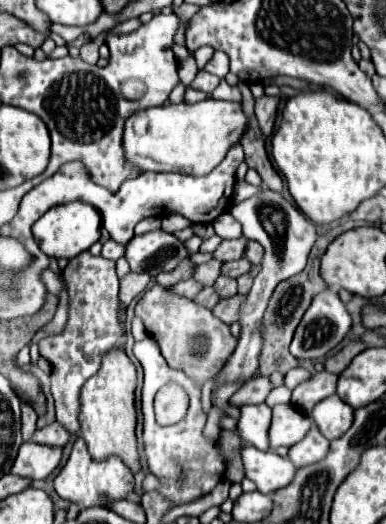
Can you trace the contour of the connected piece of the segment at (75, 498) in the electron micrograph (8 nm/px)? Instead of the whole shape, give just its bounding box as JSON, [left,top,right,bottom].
[53,438,133,508]

